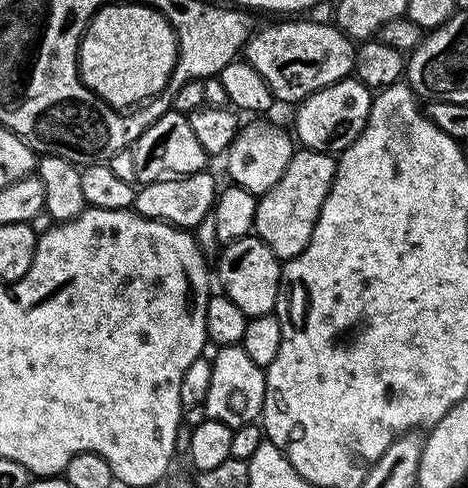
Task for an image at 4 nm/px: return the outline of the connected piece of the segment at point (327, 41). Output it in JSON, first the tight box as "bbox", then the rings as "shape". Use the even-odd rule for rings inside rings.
{"bbox":[245,19,356,101],"shape":[[[279,19],[276,25],[267,25],[264,29],[256,28],[245,46],[245,60],[253,67],[253,71],[261,75],[268,85],[274,100],[304,101],[313,91],[321,91],[321,87],[329,87],[341,79],[352,76],[355,68],[356,42],[350,41],[334,23],[322,25],[319,21],[299,21],[303,19]]]}

